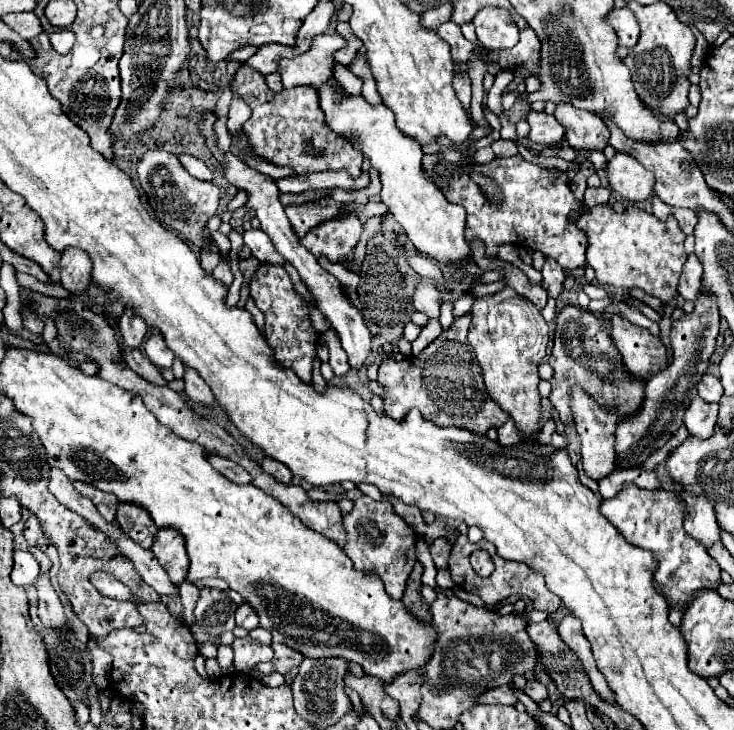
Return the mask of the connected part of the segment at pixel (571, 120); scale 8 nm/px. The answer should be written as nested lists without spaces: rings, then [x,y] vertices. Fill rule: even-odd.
[[[555,103],[555,119],[565,127],[565,139],[571,147],[603,151],[609,141],[609,129],[603,119],[591,111],[577,109],[569,103]]]

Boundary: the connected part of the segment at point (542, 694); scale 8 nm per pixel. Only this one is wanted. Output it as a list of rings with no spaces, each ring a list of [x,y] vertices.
[[[533,679],[533,681],[527,681],[525,693],[527,693],[527,695],[533,699],[533,701],[537,701],[537,703],[541,703],[543,699],[547,699],[547,697],[549,697],[549,693],[547,693],[547,687],[545,687],[541,681],[537,681],[537,679]]]

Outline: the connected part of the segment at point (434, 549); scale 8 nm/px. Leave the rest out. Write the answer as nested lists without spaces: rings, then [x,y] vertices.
[[[445,537],[435,539],[433,545],[431,545],[431,555],[433,555],[433,561],[435,561],[437,569],[447,567],[447,563],[449,563],[449,555],[451,555],[451,545],[449,545],[449,541],[447,541]]]

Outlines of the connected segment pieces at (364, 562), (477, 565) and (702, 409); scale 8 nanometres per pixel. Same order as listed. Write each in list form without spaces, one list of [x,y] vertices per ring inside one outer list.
[[[365,495],[355,499],[353,509],[343,515],[343,527],[347,533],[347,543],[343,551],[353,561],[353,567],[363,573],[375,573],[385,585],[387,595],[395,601],[403,597],[407,577],[417,561],[415,557],[415,531],[393,511],[393,505],[383,501],[373,501]]]
[[[477,549],[477,551],[471,555],[471,565],[473,565],[475,573],[481,575],[481,577],[489,577],[489,575],[493,573],[493,559],[491,559],[491,555],[489,555],[487,551],[483,551],[483,549]]]
[[[695,397],[685,411],[685,427],[689,435],[707,439],[713,435],[717,425],[717,403],[707,403],[701,397]]]

